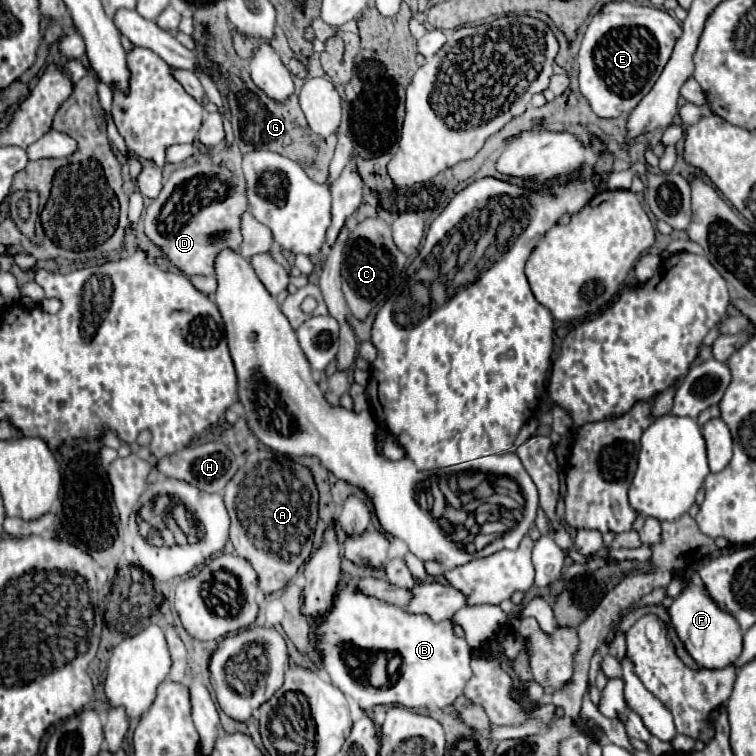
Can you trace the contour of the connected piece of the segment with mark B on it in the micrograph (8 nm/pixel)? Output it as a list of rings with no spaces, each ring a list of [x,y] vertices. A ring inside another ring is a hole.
[[[351,586],[337,592],[335,604],[317,624],[317,652],[321,654],[331,684],[355,700],[365,712],[371,712],[377,704],[401,704],[415,710],[435,704],[443,710],[463,694],[471,678],[471,648],[465,638],[453,634],[449,620],[435,624],[427,616],[411,616],[399,606],[363,596]],[[347,650],[357,650],[359,656],[345,654]],[[387,652],[401,656],[399,678],[389,686]]]

